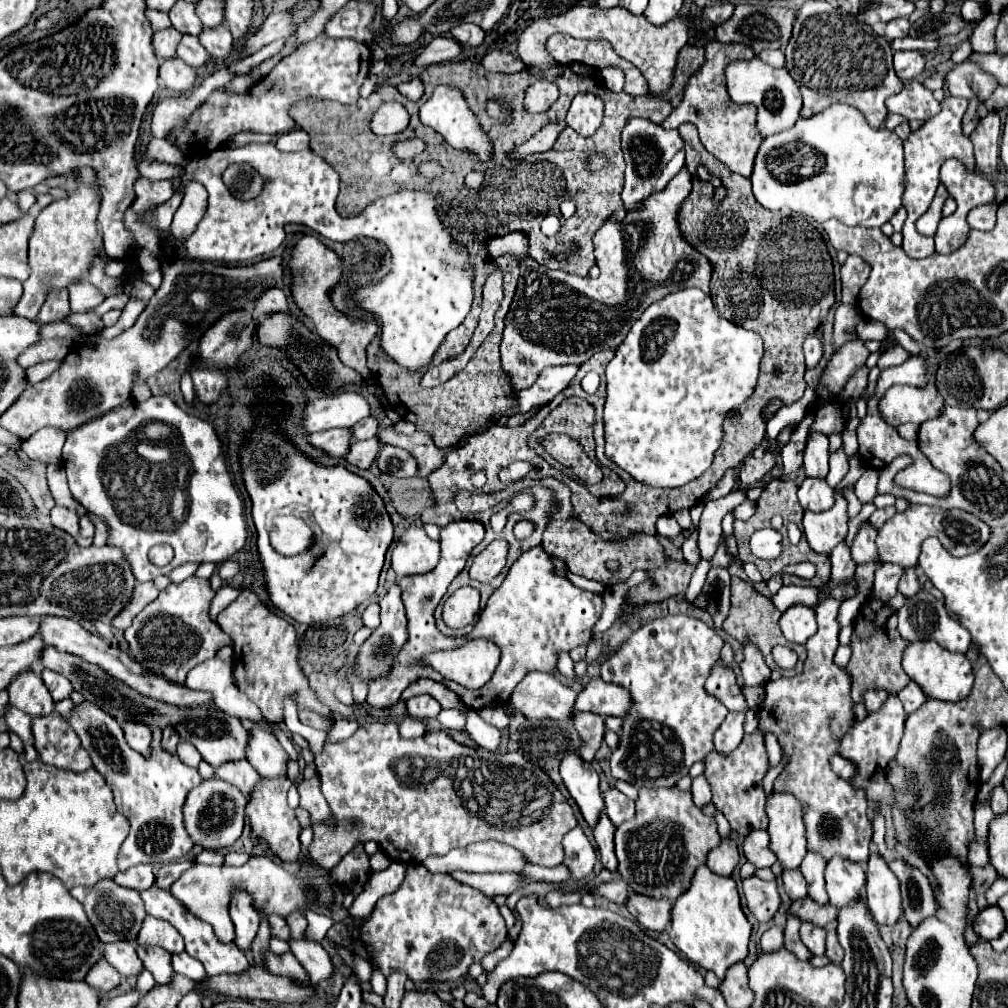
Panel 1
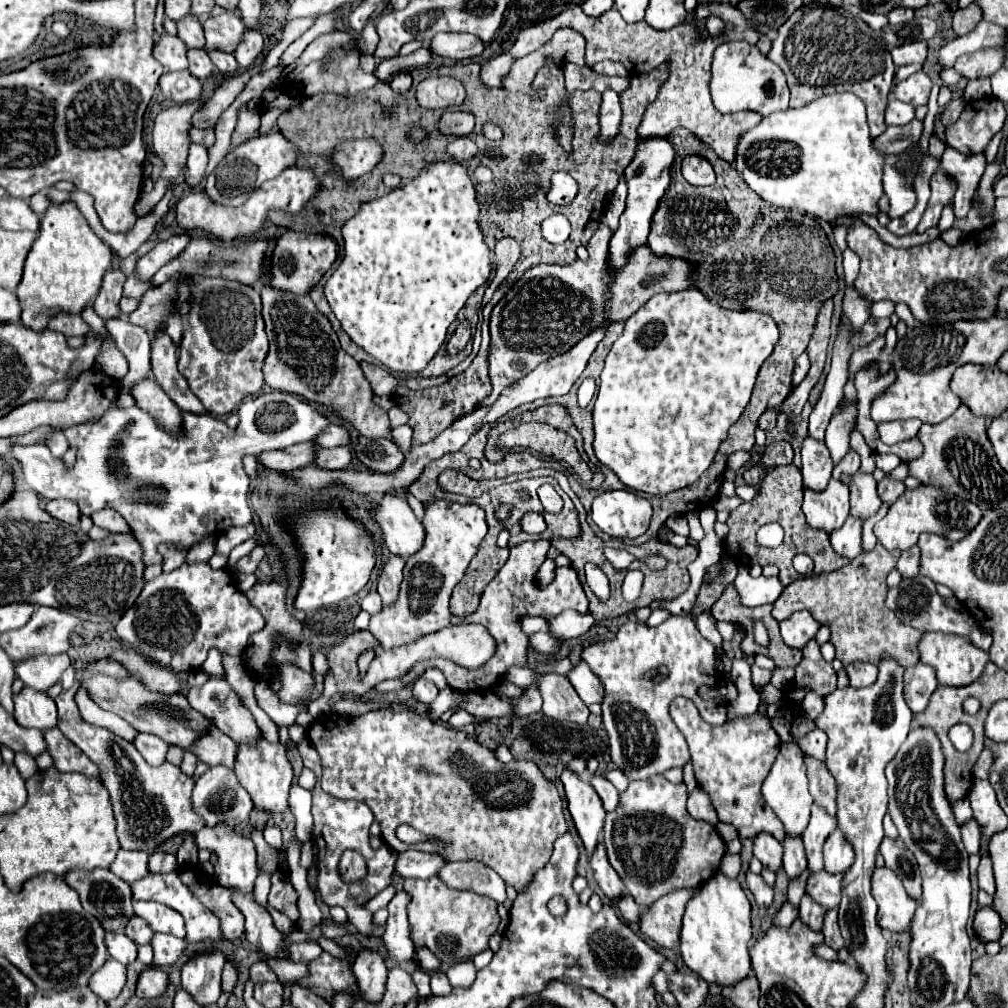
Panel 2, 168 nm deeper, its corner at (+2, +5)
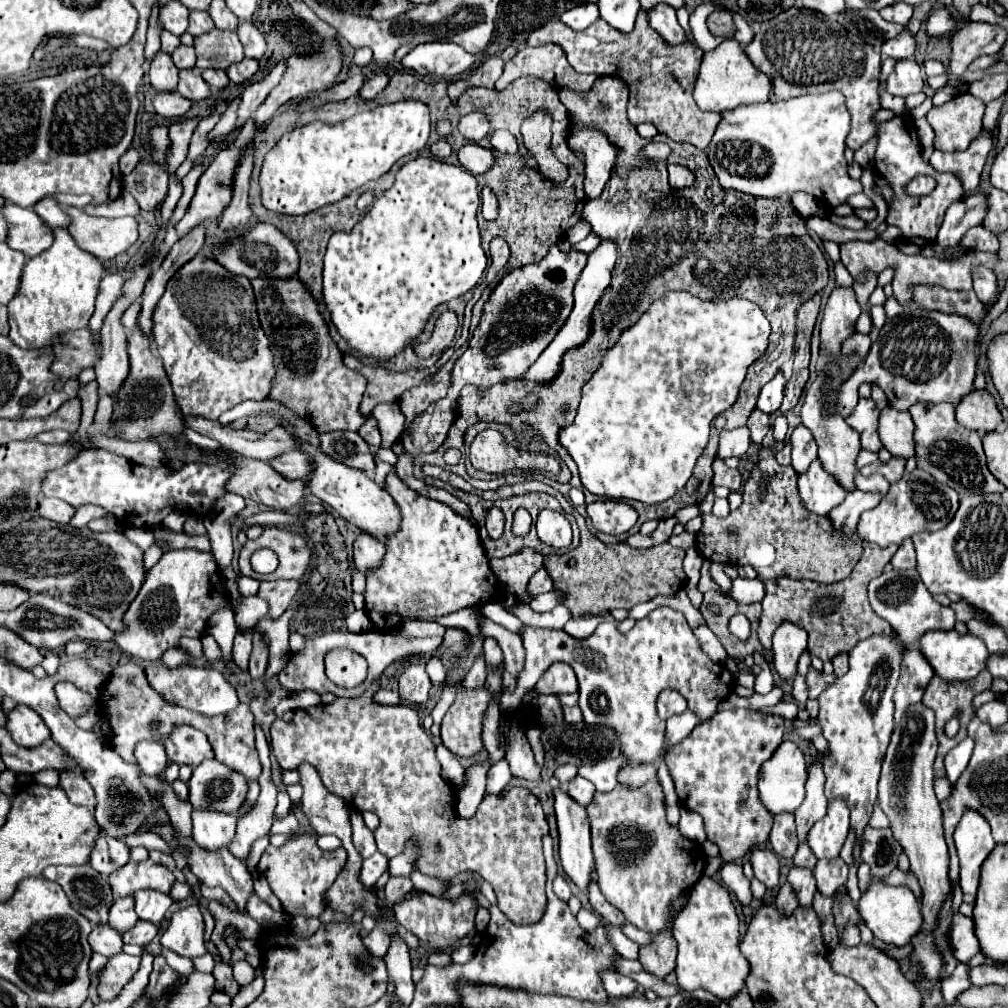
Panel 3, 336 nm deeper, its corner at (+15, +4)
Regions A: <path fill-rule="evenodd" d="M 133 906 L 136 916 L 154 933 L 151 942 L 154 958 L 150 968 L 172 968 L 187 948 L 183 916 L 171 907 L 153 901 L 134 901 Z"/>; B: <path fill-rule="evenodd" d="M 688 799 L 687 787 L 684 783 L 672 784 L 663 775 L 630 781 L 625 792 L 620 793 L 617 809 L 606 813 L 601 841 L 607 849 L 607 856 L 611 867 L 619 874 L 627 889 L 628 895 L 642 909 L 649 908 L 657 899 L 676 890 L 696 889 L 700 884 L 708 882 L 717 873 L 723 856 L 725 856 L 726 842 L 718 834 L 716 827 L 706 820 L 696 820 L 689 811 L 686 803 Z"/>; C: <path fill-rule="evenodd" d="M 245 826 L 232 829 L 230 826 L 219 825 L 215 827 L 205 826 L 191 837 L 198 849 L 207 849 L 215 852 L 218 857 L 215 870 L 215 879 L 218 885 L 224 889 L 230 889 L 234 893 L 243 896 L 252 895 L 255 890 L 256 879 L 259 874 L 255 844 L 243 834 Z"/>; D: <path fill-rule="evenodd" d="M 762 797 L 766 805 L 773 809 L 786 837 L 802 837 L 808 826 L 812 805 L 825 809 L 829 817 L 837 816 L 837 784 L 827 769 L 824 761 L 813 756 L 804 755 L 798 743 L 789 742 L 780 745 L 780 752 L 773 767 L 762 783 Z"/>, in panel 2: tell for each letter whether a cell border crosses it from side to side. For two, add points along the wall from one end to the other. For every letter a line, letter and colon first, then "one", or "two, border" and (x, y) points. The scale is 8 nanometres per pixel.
A: two, border (154, 933), (169, 933), (185, 939)
B: one
C: one
D: two, border (804, 755), (803, 760), (808, 790), (814, 804)

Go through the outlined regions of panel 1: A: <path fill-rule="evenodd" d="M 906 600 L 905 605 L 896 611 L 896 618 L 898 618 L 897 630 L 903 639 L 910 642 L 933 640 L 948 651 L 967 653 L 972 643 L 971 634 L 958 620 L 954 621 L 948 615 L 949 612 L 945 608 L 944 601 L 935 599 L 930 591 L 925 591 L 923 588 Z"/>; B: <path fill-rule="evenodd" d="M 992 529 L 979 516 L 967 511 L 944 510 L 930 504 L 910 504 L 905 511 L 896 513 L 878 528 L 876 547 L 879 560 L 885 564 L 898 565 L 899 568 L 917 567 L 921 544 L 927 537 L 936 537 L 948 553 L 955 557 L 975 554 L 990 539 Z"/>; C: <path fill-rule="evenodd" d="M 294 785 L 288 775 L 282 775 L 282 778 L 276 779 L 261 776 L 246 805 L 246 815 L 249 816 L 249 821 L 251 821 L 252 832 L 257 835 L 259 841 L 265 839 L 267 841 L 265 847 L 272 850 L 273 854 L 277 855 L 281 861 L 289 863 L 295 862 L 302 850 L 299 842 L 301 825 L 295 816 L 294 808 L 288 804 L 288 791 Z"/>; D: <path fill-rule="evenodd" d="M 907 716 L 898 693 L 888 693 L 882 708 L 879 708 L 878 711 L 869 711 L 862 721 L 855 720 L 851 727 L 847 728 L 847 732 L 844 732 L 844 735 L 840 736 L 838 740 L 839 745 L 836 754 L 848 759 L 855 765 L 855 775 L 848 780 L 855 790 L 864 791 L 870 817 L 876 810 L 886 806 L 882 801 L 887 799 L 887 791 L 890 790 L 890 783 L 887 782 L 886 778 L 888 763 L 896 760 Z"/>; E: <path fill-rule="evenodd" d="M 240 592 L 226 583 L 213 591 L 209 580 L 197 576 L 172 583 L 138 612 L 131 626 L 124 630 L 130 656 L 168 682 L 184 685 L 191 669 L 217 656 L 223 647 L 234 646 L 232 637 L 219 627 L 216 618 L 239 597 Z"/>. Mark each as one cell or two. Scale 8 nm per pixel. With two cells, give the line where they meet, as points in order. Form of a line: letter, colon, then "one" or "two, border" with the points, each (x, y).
A: one
B: one
C: one
D: one
E: two, border (216, 591), (209, 608), (209, 615), (215, 620)

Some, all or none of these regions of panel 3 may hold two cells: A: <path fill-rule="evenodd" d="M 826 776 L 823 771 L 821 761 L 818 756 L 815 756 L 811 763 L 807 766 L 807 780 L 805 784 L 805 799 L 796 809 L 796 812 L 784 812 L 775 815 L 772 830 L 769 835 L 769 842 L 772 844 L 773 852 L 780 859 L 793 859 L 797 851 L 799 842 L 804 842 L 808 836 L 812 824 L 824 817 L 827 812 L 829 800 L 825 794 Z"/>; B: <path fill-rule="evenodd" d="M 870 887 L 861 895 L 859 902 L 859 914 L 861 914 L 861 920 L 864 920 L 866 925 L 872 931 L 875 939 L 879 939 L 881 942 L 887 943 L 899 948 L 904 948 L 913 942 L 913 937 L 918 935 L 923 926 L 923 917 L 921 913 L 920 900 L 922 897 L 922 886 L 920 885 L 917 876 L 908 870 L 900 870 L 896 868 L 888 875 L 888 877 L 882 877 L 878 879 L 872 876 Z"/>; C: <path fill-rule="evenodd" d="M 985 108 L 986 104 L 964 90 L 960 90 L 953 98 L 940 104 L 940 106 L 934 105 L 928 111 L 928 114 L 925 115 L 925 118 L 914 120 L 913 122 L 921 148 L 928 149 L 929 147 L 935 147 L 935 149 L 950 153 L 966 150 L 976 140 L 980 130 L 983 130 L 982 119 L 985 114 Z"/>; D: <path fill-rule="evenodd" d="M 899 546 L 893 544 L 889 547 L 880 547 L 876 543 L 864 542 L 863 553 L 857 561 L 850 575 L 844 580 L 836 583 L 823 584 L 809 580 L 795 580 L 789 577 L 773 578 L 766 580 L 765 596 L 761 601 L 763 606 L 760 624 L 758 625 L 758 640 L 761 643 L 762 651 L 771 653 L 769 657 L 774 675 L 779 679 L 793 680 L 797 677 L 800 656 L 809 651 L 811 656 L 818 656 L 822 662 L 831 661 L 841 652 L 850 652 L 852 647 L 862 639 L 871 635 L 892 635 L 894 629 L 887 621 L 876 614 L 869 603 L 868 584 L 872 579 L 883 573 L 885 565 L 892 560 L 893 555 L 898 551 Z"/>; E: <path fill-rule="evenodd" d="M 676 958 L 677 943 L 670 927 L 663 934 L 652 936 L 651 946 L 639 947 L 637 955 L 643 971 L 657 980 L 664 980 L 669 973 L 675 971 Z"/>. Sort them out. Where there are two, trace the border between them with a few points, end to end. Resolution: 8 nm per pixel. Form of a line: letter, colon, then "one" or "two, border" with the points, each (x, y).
A: two, border (794, 812), (795, 831), (799, 841)
B: two, border (871, 883), (881, 881), (888, 885), (906, 886), (919, 900)
C: two, border (925, 117), (934, 132), (933, 142), (935, 146)
D: two, border (807, 649), (807, 635), (793, 622), (785, 621), (773, 633), (771, 653)
E: one

